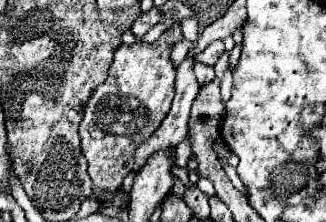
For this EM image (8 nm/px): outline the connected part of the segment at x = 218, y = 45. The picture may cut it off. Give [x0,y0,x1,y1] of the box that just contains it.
[195,41,225,65]

